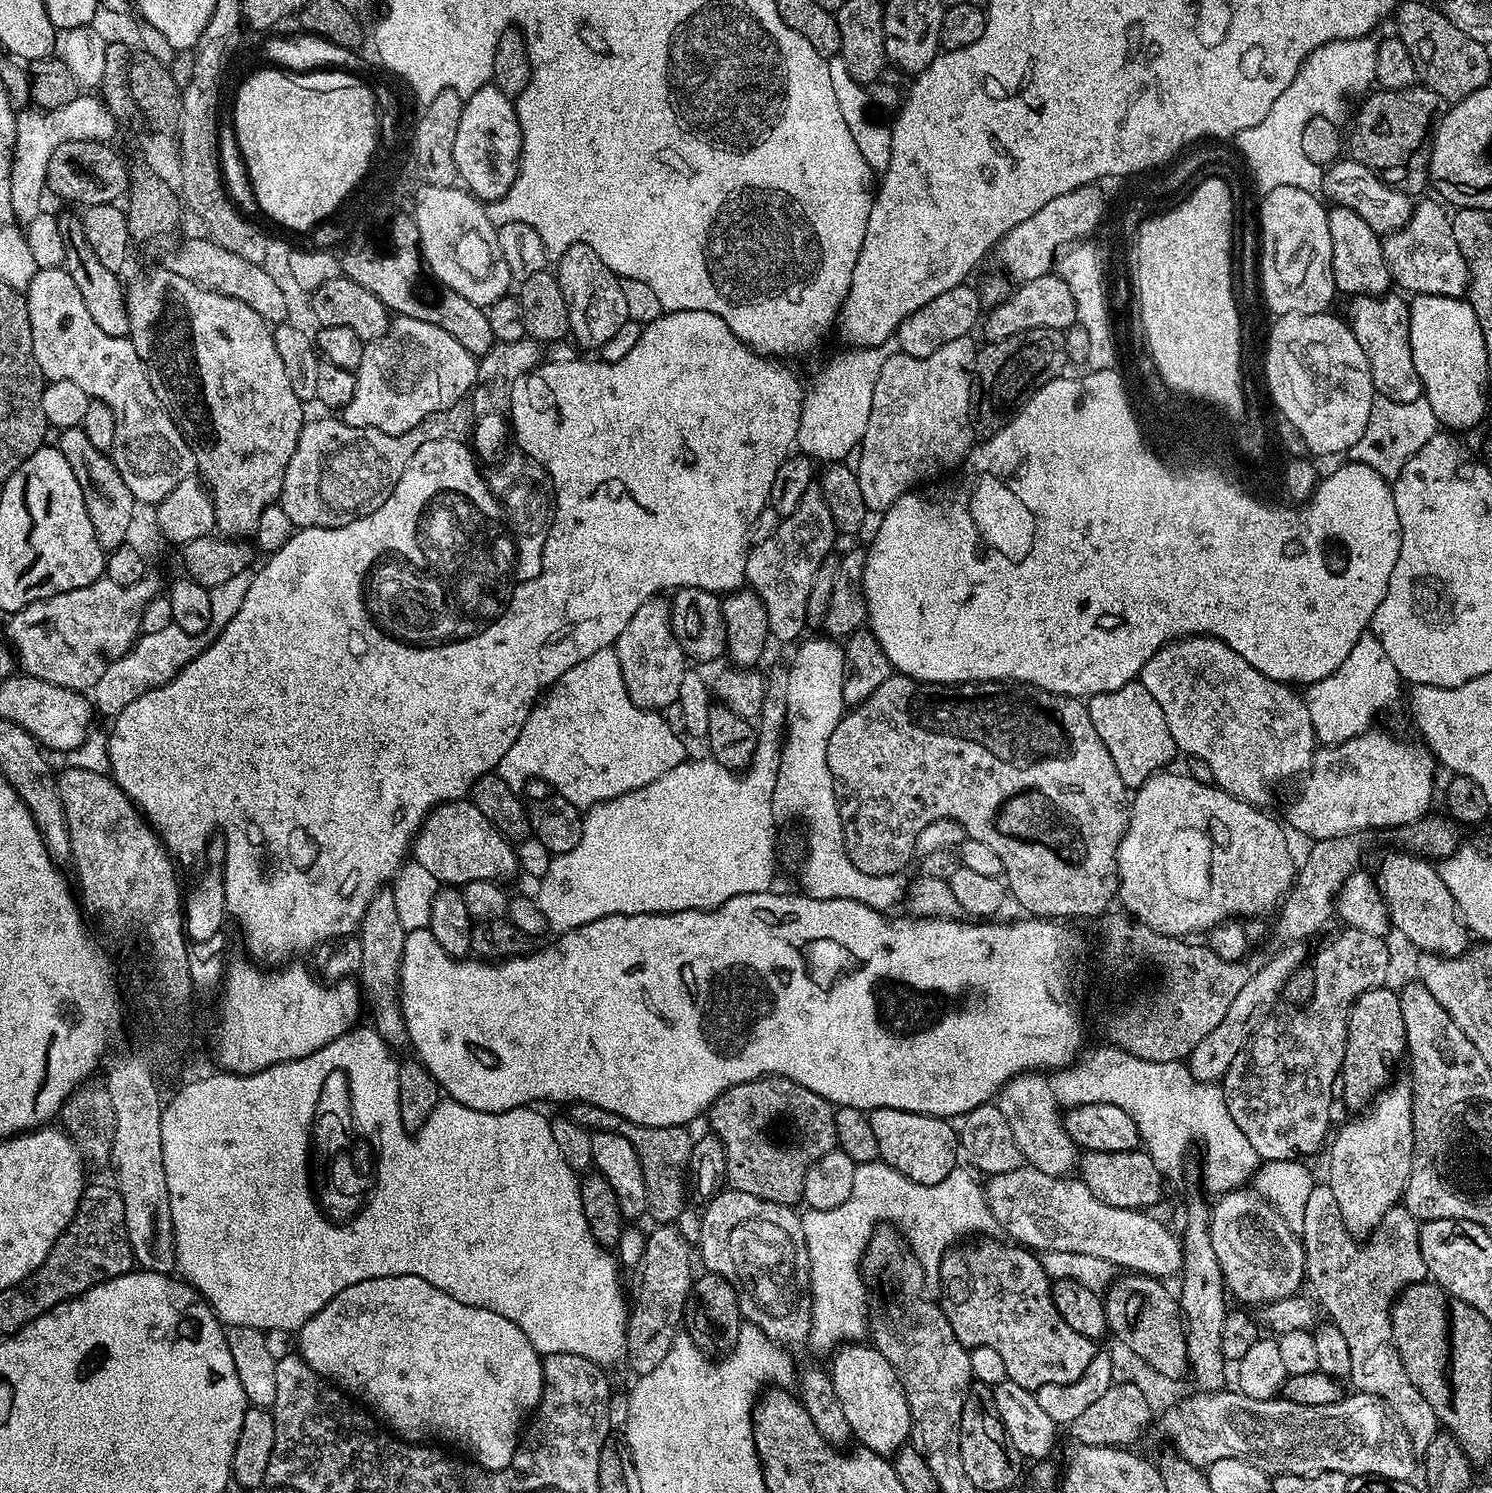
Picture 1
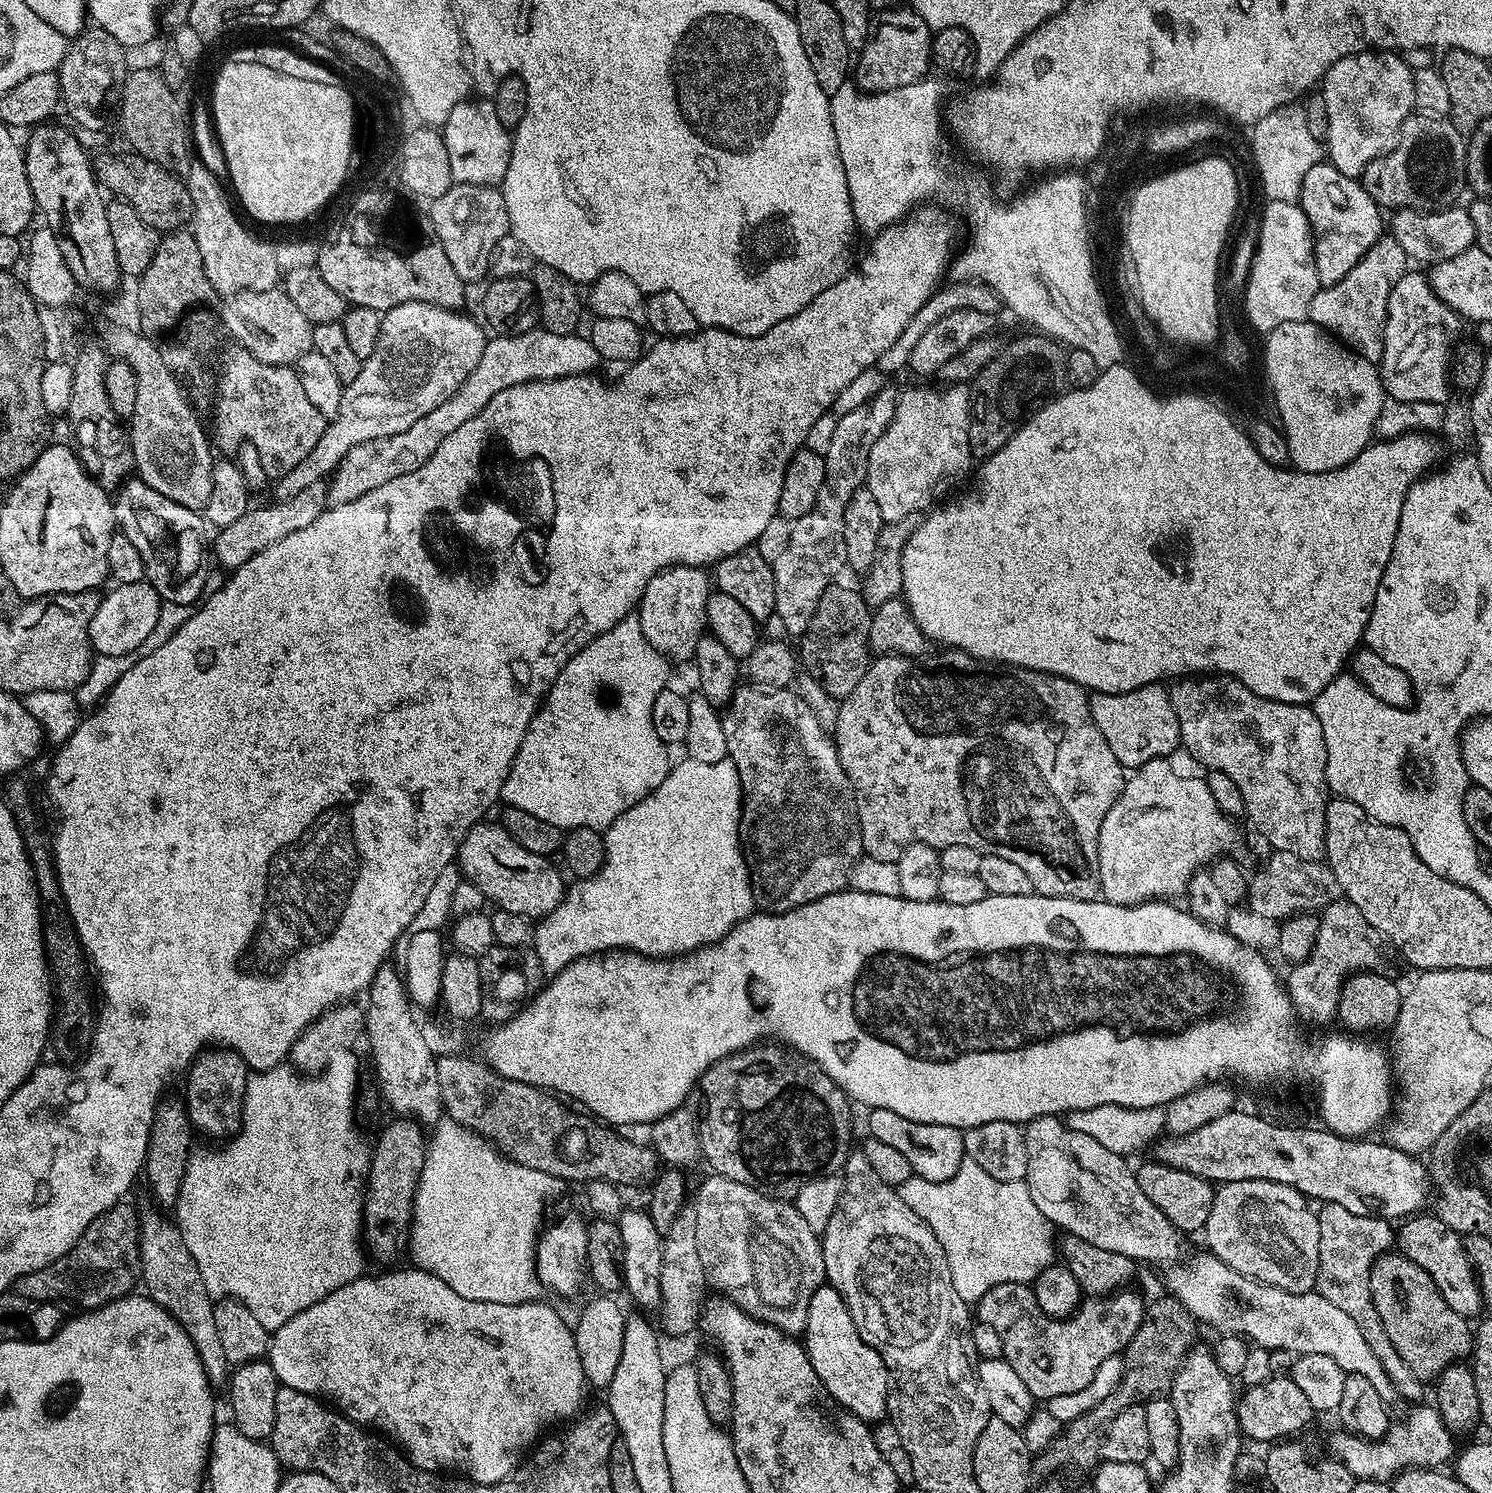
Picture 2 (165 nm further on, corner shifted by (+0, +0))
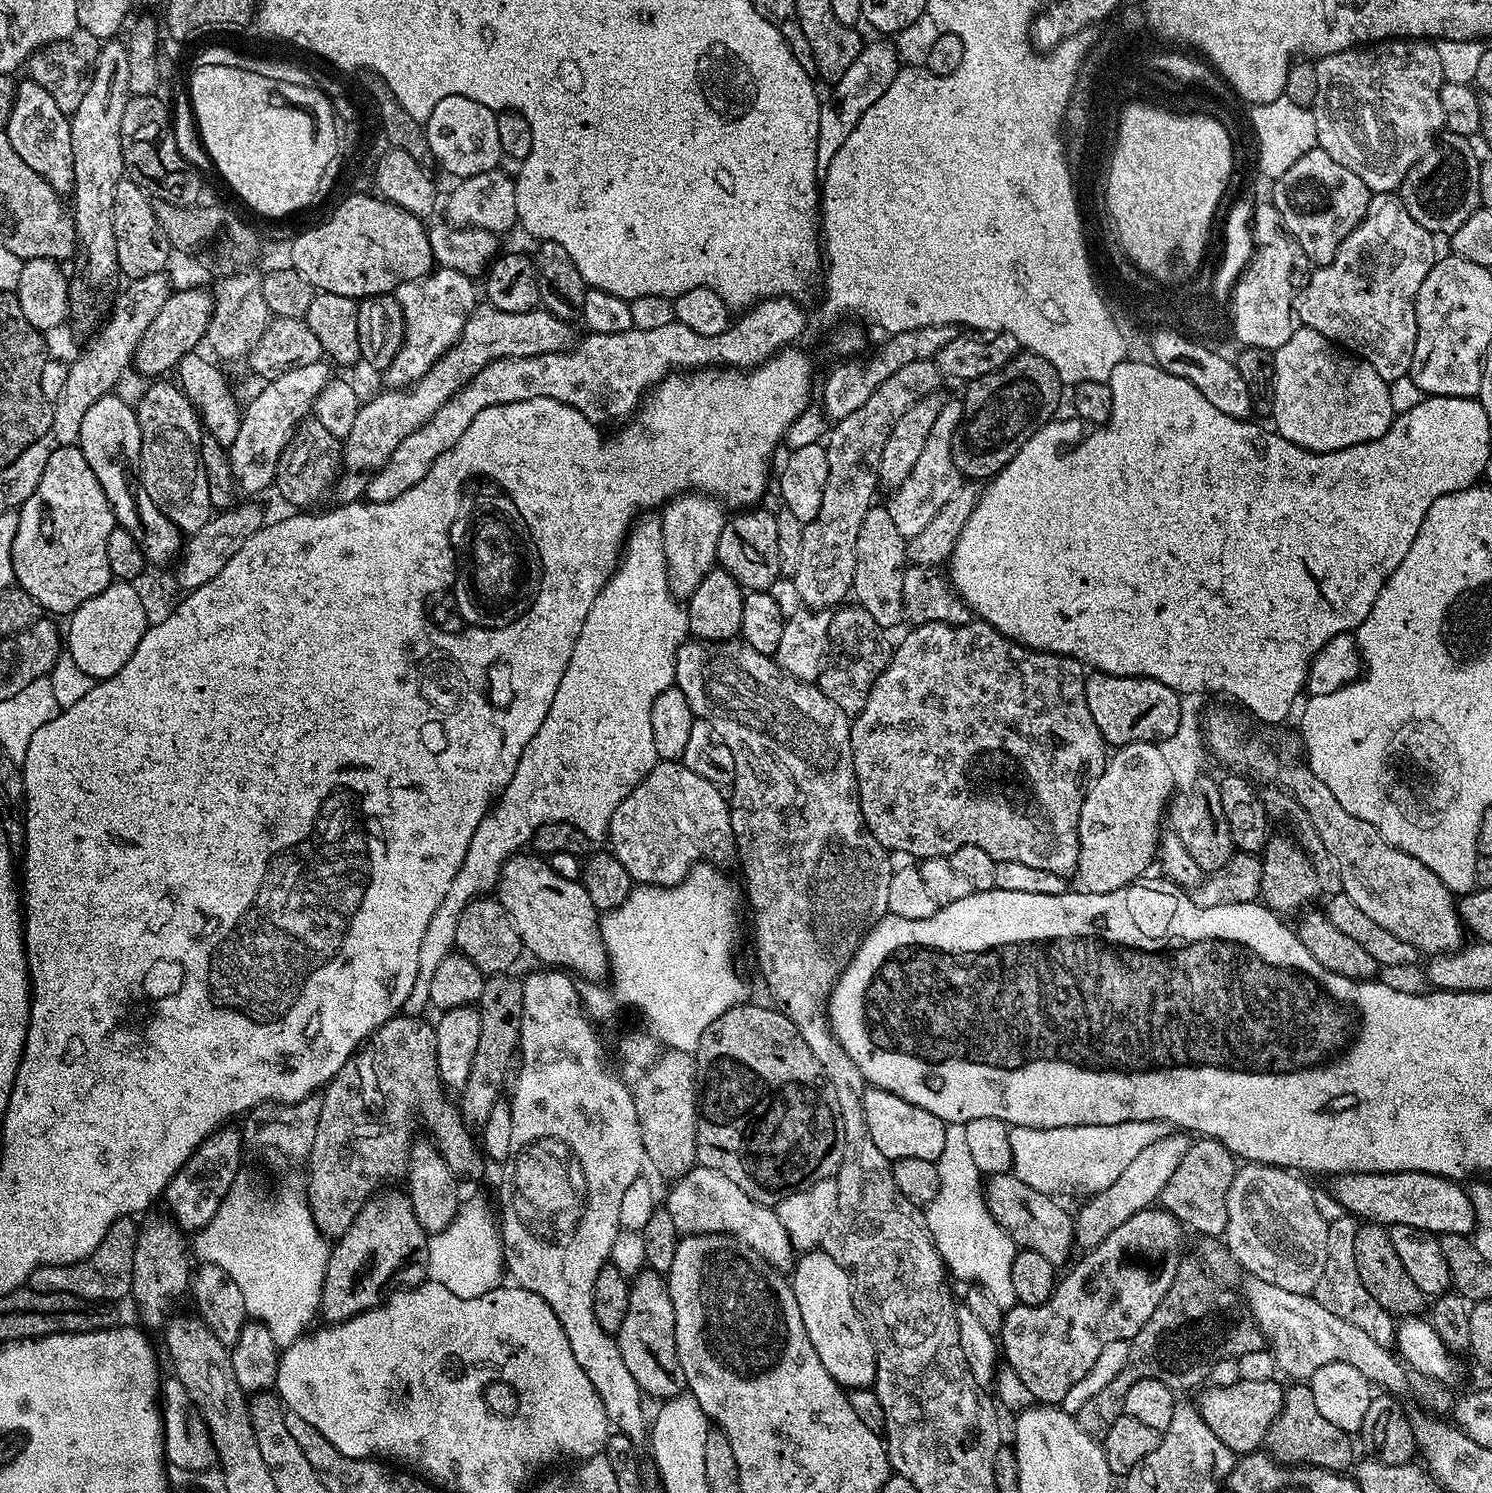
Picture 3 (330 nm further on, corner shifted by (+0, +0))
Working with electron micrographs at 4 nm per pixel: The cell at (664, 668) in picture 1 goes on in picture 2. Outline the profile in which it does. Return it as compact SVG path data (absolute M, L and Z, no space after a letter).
M676 564L663 572L654 574L646 586L638 605L638 619L642 634L654 650L658 650L669 661L691 661L696 655L696 647L705 635L708 619L706 602L710 591L710 576L704 568L689 564Z

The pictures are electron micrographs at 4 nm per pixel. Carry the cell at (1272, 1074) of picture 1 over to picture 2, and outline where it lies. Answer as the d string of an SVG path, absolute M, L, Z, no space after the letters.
M1343 898L1335 900L1324 907L1319 913L1319 917L1320 925L1318 926L1318 938L1314 942L1314 950L1310 954L1310 958L1306 958L1301 964L1295 965L1291 969L1292 973L1289 974L1288 980L1286 976L1286 987L1288 997L1292 999L1292 1005L1295 1006L1301 1017L1309 1016L1310 1019L1317 1020L1320 1024L1328 1024L1331 1020L1337 1019L1336 1004L1340 1000L1340 986L1349 976L1358 972L1373 972L1395 977L1398 956L1384 936L1378 930L1374 930L1374 926L1370 926L1370 922L1366 922L1362 910L1358 910L1358 906L1354 906L1349 900Z

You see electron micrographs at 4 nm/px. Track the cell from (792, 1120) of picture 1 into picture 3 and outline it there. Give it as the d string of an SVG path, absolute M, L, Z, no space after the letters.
M756 1003L739 1004L726 1010L722 1018L714 1018L696 1047L696 1164L718 1170L759 1204L775 1206L782 1198L814 1186L814 1182L833 1179L840 1170L844 1137L834 1086L798 1034L798 1026L779 1008L763 1008Z

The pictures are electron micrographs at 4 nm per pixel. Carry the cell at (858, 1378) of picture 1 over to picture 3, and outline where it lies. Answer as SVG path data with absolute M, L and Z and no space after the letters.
M823 1250L803 1253L795 1261L790 1272L790 1283L794 1298L798 1298L798 1310L802 1313L802 1326L810 1334L822 1366L830 1378L845 1390L863 1388L874 1380L874 1353L872 1338L866 1334L864 1321L858 1318L856 1299L850 1294L847 1272L840 1269L838 1262Z

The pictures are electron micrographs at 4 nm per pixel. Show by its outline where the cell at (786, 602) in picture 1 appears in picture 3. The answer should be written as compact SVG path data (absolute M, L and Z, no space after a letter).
M935 359L922 362L910 362L902 366L895 374L890 374L874 394L870 394L863 406L858 406L854 414L846 414L846 418L835 421L826 436L826 462L830 466L830 474L826 474L826 491L822 493L822 507L818 510L818 518L804 525L802 534L802 555L798 558L798 570L794 570L791 580L798 586L798 598L801 605L808 610L832 610L843 605L852 592L852 579L856 565L856 547L858 546L858 529L862 526L862 518L866 518L866 510L874 506L872 500L876 496L876 488L880 484L879 463L885 449L886 438L894 429L894 424L902 414L914 406L919 399L935 393L940 387L942 373Z

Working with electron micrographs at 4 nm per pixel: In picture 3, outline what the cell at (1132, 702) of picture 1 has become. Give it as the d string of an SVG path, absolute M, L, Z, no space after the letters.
M1095 670L1087 673L1086 706L1090 706L1105 745L1133 744L1139 740L1161 742L1170 738L1178 728L1181 693L1162 686L1154 678L1145 676L1115 676Z

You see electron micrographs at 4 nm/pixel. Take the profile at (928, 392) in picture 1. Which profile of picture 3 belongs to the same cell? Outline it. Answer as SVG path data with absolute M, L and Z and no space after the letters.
M950 399L941 406L941 412L931 427L926 446L919 455L918 462L915 463L909 477L906 478L899 488L891 493L892 501L886 504L888 513L894 518L894 526L904 537L922 534L922 530L930 524L934 514L950 502L950 498L960 489L962 477L960 471L954 466L952 457L952 439L957 428L960 427L964 418L964 406L959 399Z

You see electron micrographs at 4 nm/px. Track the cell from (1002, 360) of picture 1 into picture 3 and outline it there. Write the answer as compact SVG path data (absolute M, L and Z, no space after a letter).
M1027 350L1006 366L967 381L965 388L964 418L952 439L952 457L961 477L972 482L997 476L1011 462L1020 447L1057 415L1062 391L1058 370L1046 358Z

